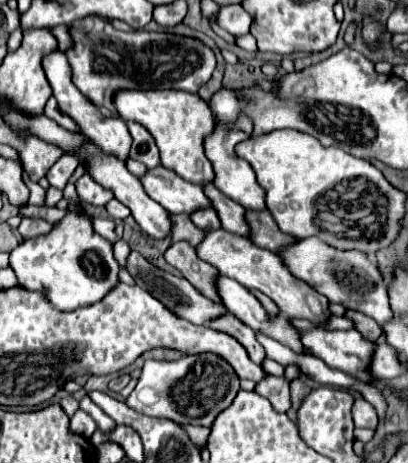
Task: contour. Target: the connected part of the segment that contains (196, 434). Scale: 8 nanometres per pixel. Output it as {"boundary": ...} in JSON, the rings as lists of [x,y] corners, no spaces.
{"boundary":[[[184,425],[184,427],[186,427],[186,431],[188,431],[188,435],[190,435],[190,439],[192,439],[198,447],[202,447],[202,445],[208,441],[208,433],[210,433],[208,427],[194,427],[194,425]]]}

